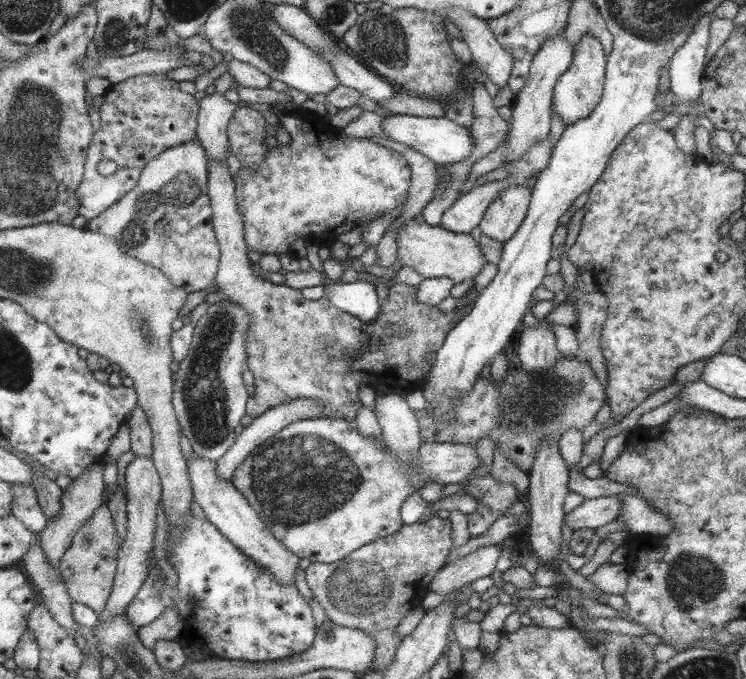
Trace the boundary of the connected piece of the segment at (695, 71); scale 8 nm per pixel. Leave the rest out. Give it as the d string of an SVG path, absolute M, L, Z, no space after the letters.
M704 16L702 20L694 27L686 43L675 52L669 64L669 73L671 78L670 90L676 94L679 100L679 106L684 102L694 102L694 110L700 104L701 83L704 79L706 66L706 50L708 50L708 40L710 40L710 23L714 16Z

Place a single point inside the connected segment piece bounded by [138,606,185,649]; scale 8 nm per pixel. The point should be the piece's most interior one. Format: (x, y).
(169, 625)

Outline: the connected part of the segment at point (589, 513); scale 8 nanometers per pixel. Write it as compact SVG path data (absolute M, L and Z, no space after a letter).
M616 496L585 499L580 506L565 516L564 522L573 531L578 528L595 529L614 521L621 505Z

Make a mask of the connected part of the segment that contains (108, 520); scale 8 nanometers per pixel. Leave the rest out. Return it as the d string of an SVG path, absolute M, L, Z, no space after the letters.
M104 504L93 512L84 526L81 526L70 548L59 560L59 571L73 602L89 606L98 615L105 610L116 577L116 558L119 548L120 542L117 538L114 519L109 508Z

